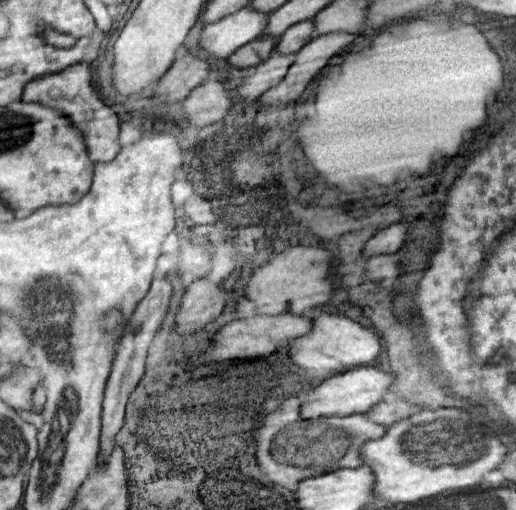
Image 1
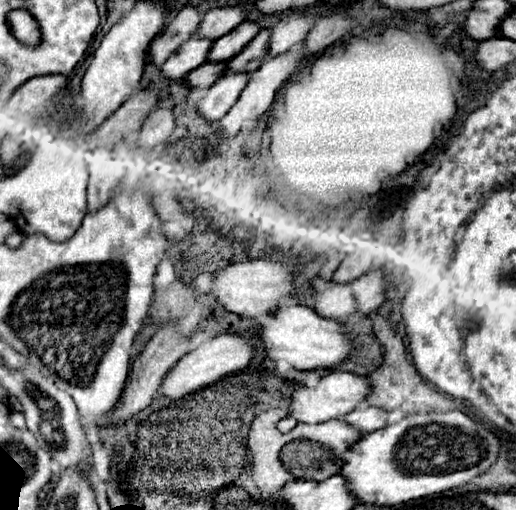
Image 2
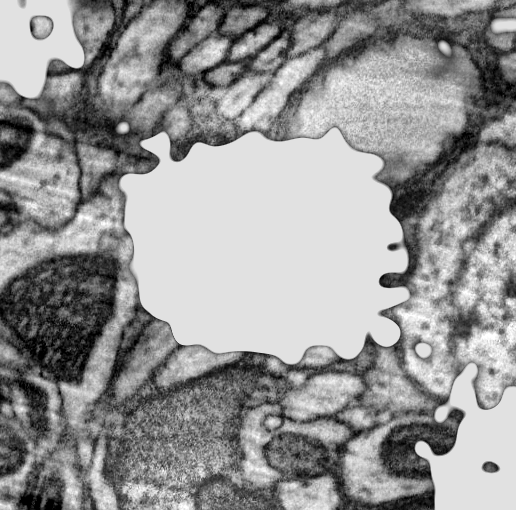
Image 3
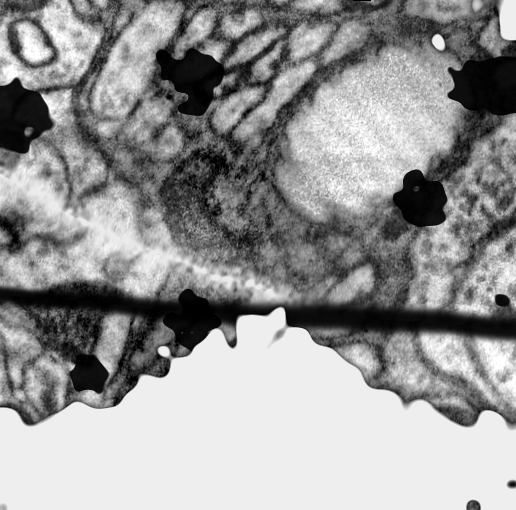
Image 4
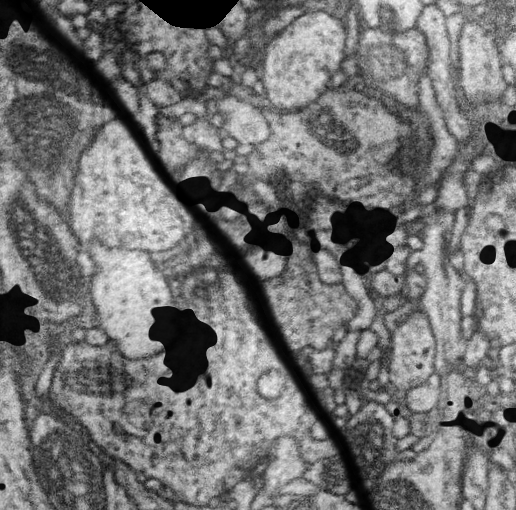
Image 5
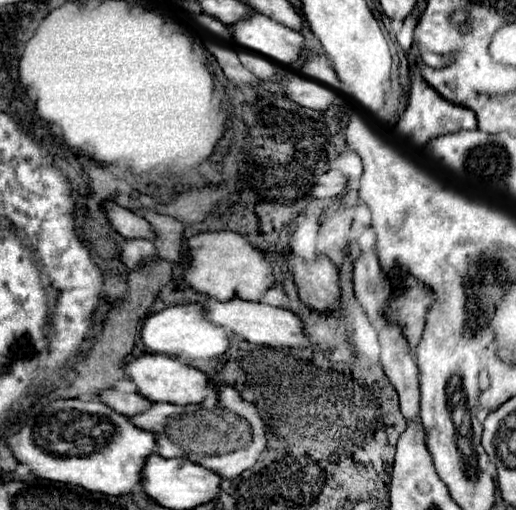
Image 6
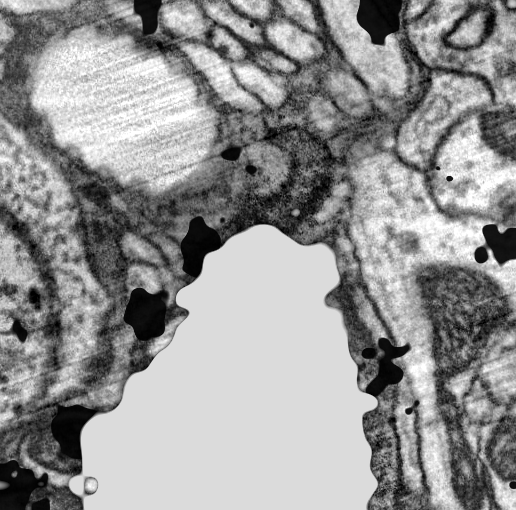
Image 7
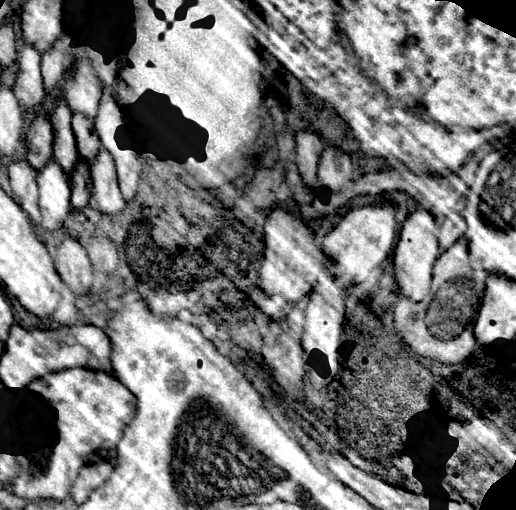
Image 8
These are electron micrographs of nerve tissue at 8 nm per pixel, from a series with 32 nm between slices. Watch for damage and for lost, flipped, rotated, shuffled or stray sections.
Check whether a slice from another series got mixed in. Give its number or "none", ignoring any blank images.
5

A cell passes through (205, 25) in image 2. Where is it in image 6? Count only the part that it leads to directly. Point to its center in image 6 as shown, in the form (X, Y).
(229, 11)

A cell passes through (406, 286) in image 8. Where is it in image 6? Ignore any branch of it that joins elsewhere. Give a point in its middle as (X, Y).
(163, 380)

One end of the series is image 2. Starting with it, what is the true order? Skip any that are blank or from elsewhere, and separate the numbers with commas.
2, 3, 4, 8, 7, 1, 6

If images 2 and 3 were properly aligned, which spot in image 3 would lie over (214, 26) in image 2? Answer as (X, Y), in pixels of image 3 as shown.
(230, 28)

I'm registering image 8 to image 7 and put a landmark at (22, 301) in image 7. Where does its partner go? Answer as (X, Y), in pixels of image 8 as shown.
(408, 68)

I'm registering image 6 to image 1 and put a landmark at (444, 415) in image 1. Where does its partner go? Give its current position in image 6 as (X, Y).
(77, 406)

